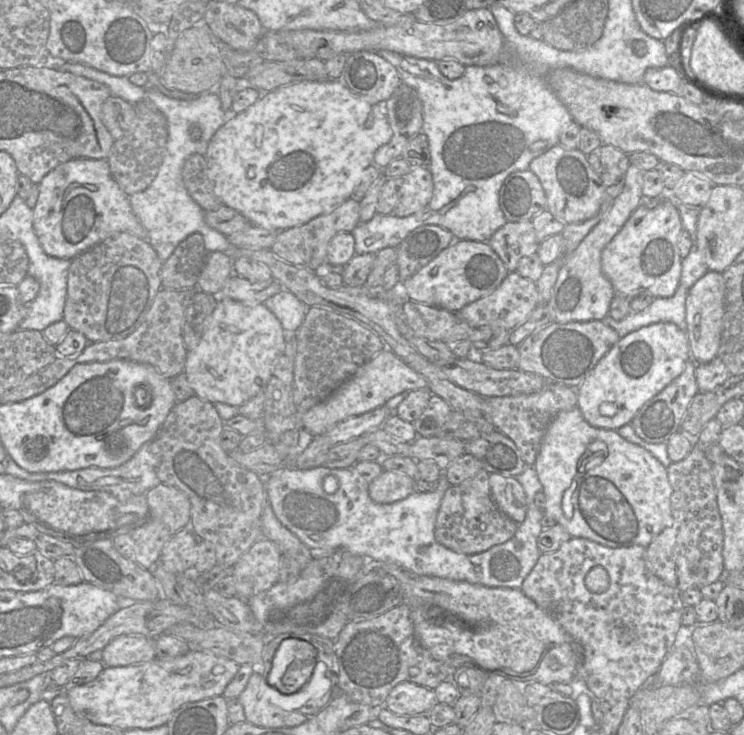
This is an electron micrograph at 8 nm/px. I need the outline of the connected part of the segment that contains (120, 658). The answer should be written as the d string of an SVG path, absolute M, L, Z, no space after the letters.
M142 634L121 635L103 649L105 667L120 667L148 662L156 658L156 638Z

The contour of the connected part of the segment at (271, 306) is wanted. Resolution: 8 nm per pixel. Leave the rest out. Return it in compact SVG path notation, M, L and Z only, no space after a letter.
M288 290L280 291L263 304L278 318L286 332L295 332L301 326L308 308Z

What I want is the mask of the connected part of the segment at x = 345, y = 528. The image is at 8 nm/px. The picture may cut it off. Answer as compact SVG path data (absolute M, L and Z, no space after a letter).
M320 465L311 469L279 469L266 477L268 501L278 520L310 549L332 551L346 549L366 559L396 564L418 576L432 576L465 581L488 587L520 588L541 552L537 538L543 530L543 509L534 503L535 494L543 486L534 466L515 478L522 485L528 504L526 517L508 541L484 552L455 552L435 539L434 528L441 500L451 486L444 473L438 488L432 492L414 491L408 497L390 504L375 503L369 496L367 482L351 468L332 469Z

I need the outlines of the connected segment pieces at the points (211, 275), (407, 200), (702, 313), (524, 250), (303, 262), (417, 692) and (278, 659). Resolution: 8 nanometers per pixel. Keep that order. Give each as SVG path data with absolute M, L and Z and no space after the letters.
M222 251L209 252L197 282L197 289L212 295L218 294L233 274L233 259Z
M413 167L403 176L401 198L393 215L406 217L425 208L432 199L434 183L428 167Z
M708 270L690 289L686 297L687 337L691 359L696 364L717 357L725 313L725 280L723 274Z
M507 221L487 243L500 257L509 273L517 270L523 257L536 254L540 245L532 221Z
M353 198L335 207L332 211L312 220L277 233L271 250L283 260L315 271L318 275L325 270L328 245L340 232L352 232L360 223L359 202Z
M411 682L397 684L389 693L383 707L399 715L428 713L437 704L434 690Z
M286 639L275 652L268 684L283 694L293 694L302 689L313 675L317 664L317 650L299 639Z

